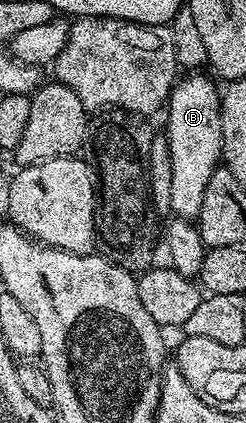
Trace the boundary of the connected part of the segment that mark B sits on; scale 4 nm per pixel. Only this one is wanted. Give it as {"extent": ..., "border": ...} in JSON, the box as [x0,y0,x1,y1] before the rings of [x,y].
{"extent":[165,71,223,219],"border":[[[195,71],[187,77],[178,82],[175,88],[171,91],[171,96],[166,98],[165,107],[167,107],[167,128],[165,128],[165,134],[169,143],[170,158],[173,163],[173,183],[170,184],[170,198],[172,199],[171,213],[177,217],[186,217],[188,219],[198,218],[199,212],[201,211],[201,203],[205,200],[205,187],[209,184],[209,179],[213,175],[215,169],[220,168],[223,159],[223,128],[221,127],[221,107],[219,106],[221,100],[221,89],[220,86],[215,86],[216,82],[212,80],[210,76],[206,77],[206,72]]]}

